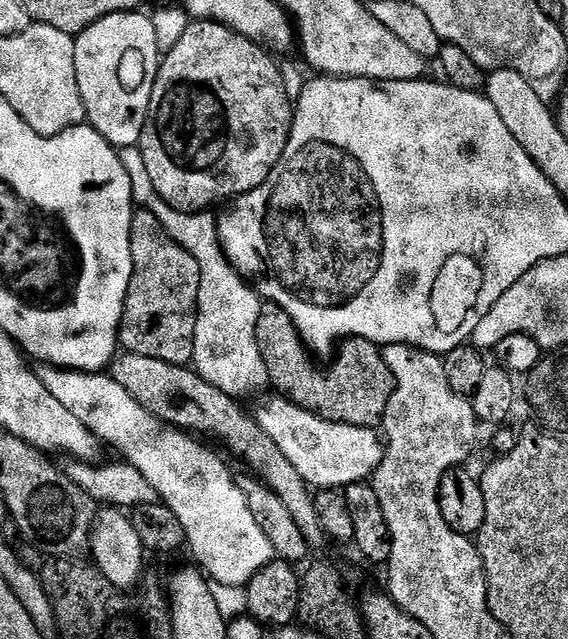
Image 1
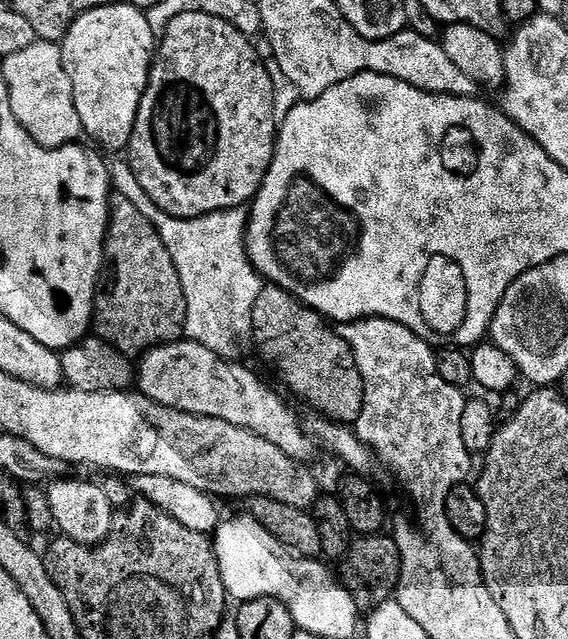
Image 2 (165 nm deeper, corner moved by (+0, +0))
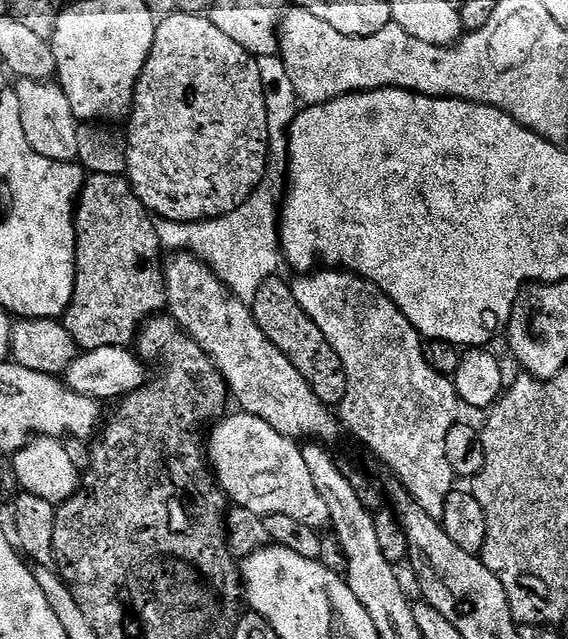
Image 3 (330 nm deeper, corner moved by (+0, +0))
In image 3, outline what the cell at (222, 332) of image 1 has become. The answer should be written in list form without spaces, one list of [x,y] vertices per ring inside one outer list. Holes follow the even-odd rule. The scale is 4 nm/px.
[[[279,55],[259,57],[256,65],[262,78],[268,115],[268,170],[264,179],[242,206],[217,220],[198,220],[194,224],[179,224],[176,220],[155,221],[161,249],[172,254],[196,256],[246,305],[251,305],[262,282],[277,275],[281,271],[280,264],[282,268],[280,210],[286,195],[286,177],[290,172],[288,134],[298,111],[296,91]]]

